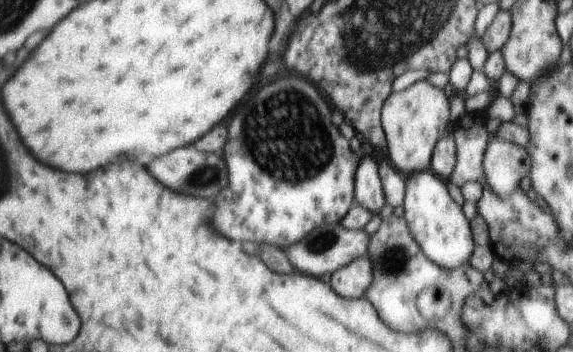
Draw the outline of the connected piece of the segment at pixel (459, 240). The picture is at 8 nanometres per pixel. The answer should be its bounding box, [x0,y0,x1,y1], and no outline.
[403,171,474,270]

